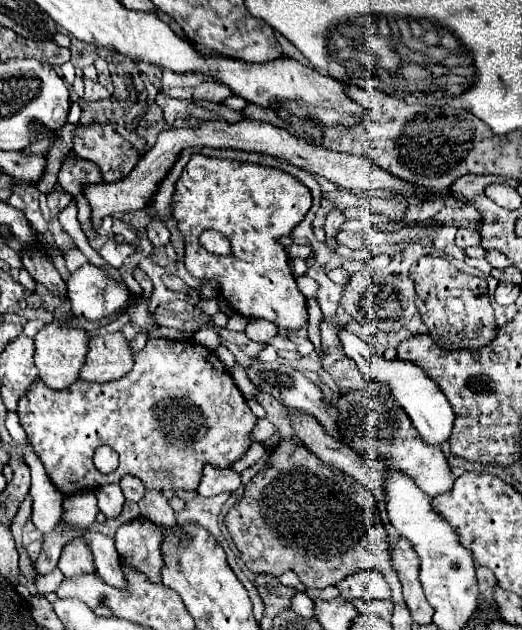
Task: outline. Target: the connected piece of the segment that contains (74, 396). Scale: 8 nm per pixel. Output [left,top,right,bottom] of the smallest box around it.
[17,338,257,494]

